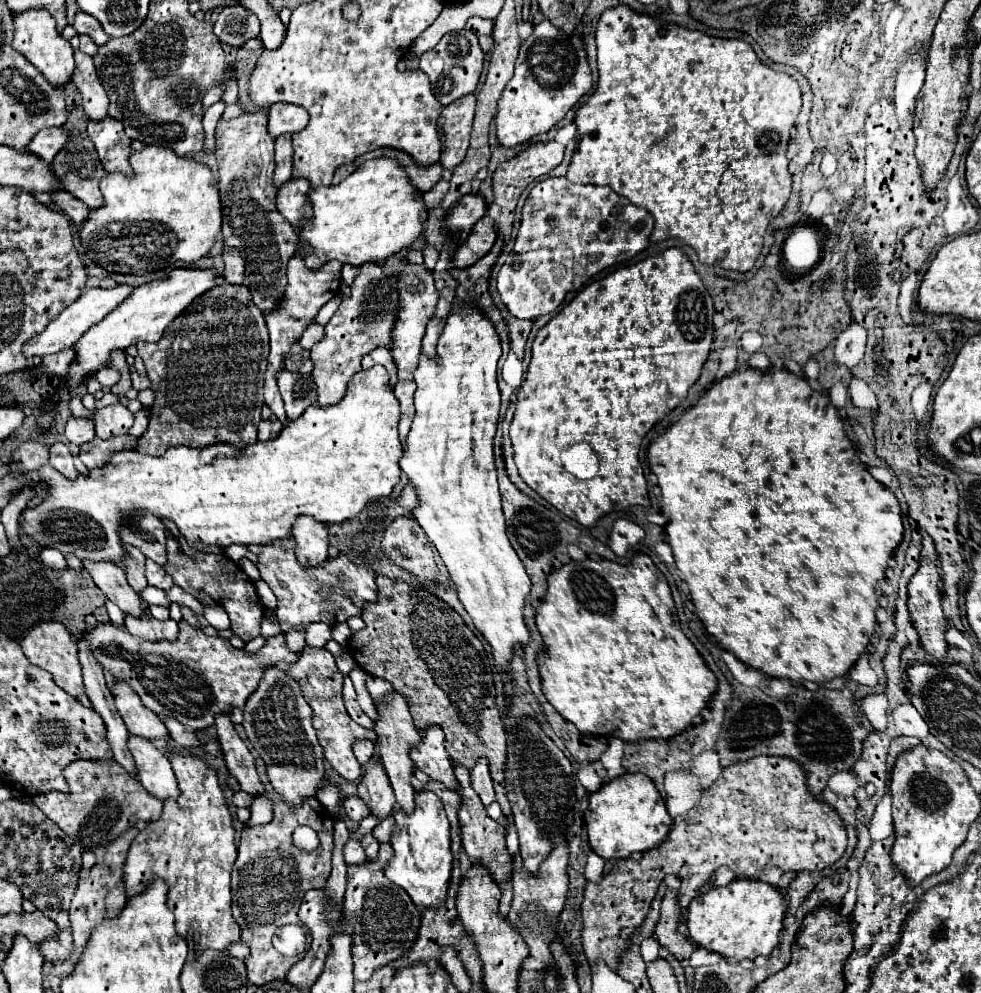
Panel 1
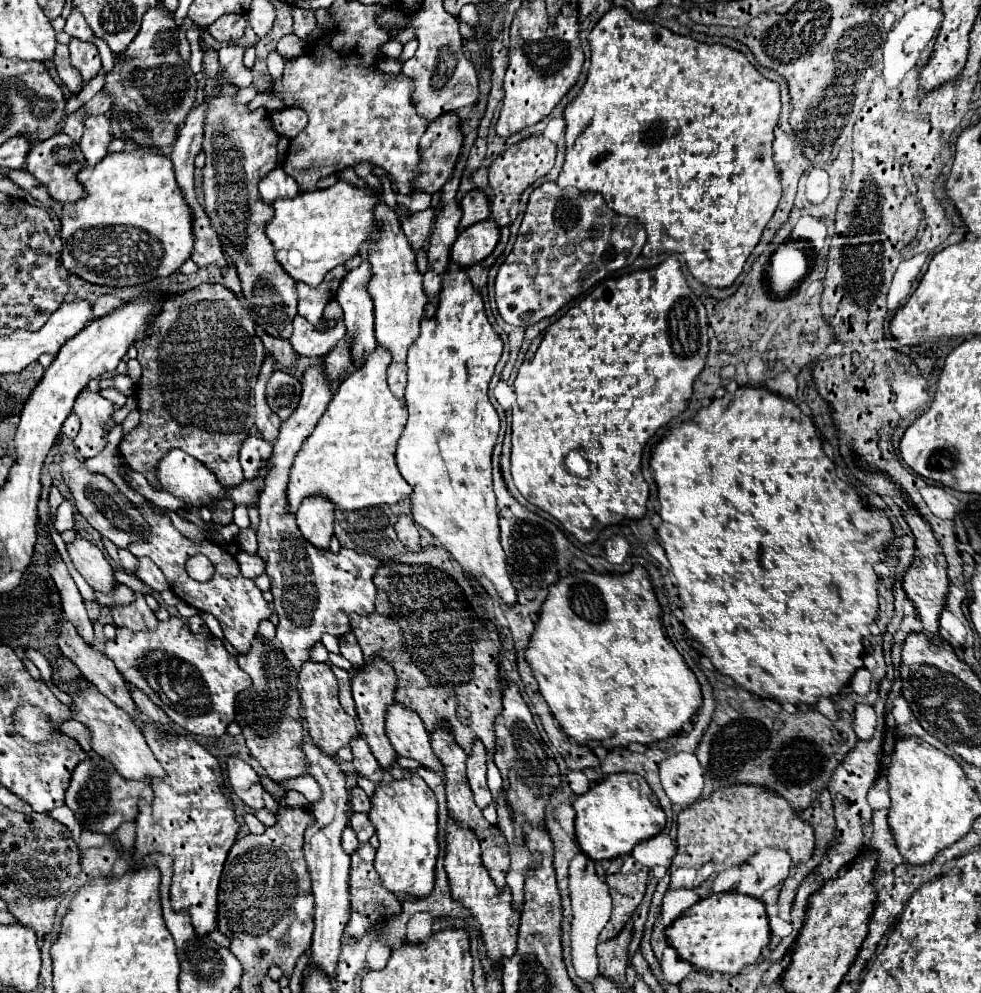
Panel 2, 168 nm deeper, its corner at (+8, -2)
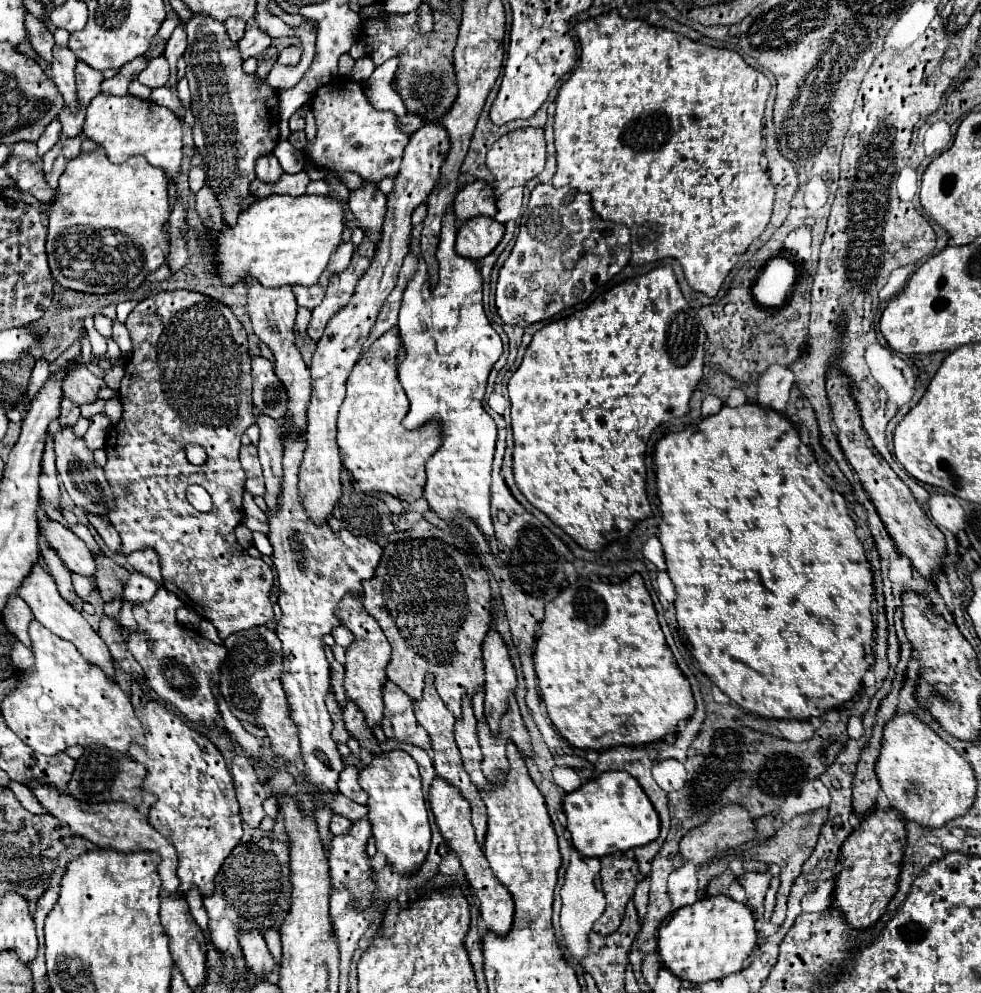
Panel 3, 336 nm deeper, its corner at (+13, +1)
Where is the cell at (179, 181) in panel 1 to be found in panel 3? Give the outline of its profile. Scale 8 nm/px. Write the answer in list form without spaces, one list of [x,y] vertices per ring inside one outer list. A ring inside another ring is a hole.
[[[97,149],[81,153],[67,163],[59,179],[59,195],[51,207],[47,223],[47,257],[53,279],[73,291],[113,293],[119,289],[137,289],[145,277],[157,271],[169,257],[169,233],[165,231],[171,215],[165,171],[149,165],[143,157],[129,157],[125,163],[111,163]]]

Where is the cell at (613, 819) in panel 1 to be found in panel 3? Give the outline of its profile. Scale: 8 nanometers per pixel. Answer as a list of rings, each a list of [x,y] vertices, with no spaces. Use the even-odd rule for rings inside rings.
[[[605,771],[563,799],[567,831],[573,847],[585,857],[605,857],[609,851],[629,851],[657,839],[659,815],[643,787],[627,771]]]

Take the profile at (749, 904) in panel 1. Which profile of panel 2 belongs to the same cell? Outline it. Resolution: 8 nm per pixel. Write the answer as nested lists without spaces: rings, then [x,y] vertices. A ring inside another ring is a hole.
[[[722,892],[690,906],[666,928],[668,944],[676,950],[678,958],[690,962],[696,970],[720,972],[736,976],[746,966],[754,964],[764,946],[770,942],[770,926],[764,904],[752,896]]]

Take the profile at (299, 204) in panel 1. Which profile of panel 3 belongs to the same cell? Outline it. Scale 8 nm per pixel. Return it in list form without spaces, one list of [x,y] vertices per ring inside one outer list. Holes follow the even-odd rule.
[[[265,155],[265,157],[257,159],[255,171],[257,171],[257,179],[263,181],[263,183],[269,183],[269,185],[277,183],[281,179],[281,175],[283,175],[281,165],[277,163],[277,159],[273,155]]]

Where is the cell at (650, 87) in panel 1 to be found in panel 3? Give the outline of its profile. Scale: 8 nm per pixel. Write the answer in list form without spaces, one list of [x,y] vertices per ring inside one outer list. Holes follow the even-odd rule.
[[[617,11],[609,15],[599,15],[597,19],[579,21],[575,25],[579,43],[581,43],[581,59],[573,75],[561,85],[557,95],[557,113],[555,113],[555,147],[557,147],[557,173],[553,177],[555,187],[571,185],[579,191],[587,191],[593,199],[595,213],[605,221],[625,223],[631,231],[631,265],[643,265],[665,257],[675,257],[687,277],[687,283],[695,291],[703,291],[709,297],[715,297],[721,289],[727,273],[737,265],[739,257],[747,251],[747,247],[757,239],[769,223],[769,215],[773,209],[775,187],[761,167],[763,157],[763,113],[769,97],[769,79],[747,65],[743,57],[729,49],[709,47],[697,41],[687,39],[685,35],[657,29],[639,19],[623,19]]]

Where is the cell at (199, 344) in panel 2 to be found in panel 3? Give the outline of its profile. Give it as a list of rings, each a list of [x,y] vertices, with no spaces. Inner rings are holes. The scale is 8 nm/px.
[[[197,291],[155,293],[137,303],[125,327],[133,341],[133,357],[125,365],[125,377],[119,387],[123,417],[111,427],[105,443],[105,475],[117,505],[117,509],[109,513],[109,521],[121,535],[121,553],[129,555],[147,547],[155,549],[161,559],[165,589],[175,593],[201,617],[209,619],[221,639],[249,627],[265,625],[273,619],[269,601],[273,573],[263,559],[249,557],[233,535],[233,529],[243,521],[241,497],[245,471],[239,463],[239,439],[255,421],[247,333],[225,303],[197,295]],[[187,445],[201,445],[207,453],[207,461],[203,465],[191,465],[185,457]],[[191,483],[201,485],[213,497],[213,509],[209,513],[193,509],[185,499],[185,491]]]

